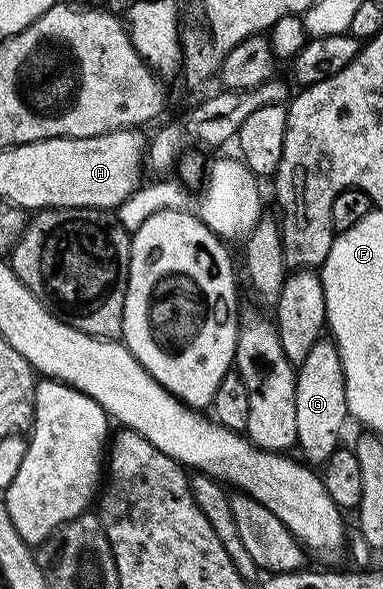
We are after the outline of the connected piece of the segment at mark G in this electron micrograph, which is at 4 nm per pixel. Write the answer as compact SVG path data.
M321 337L311 347L306 361L296 367L296 388L294 389L294 410L298 421L296 447L303 462L308 465L323 465L341 446L340 434L344 422L349 422L348 402L344 370L338 357L336 342L330 337Z

